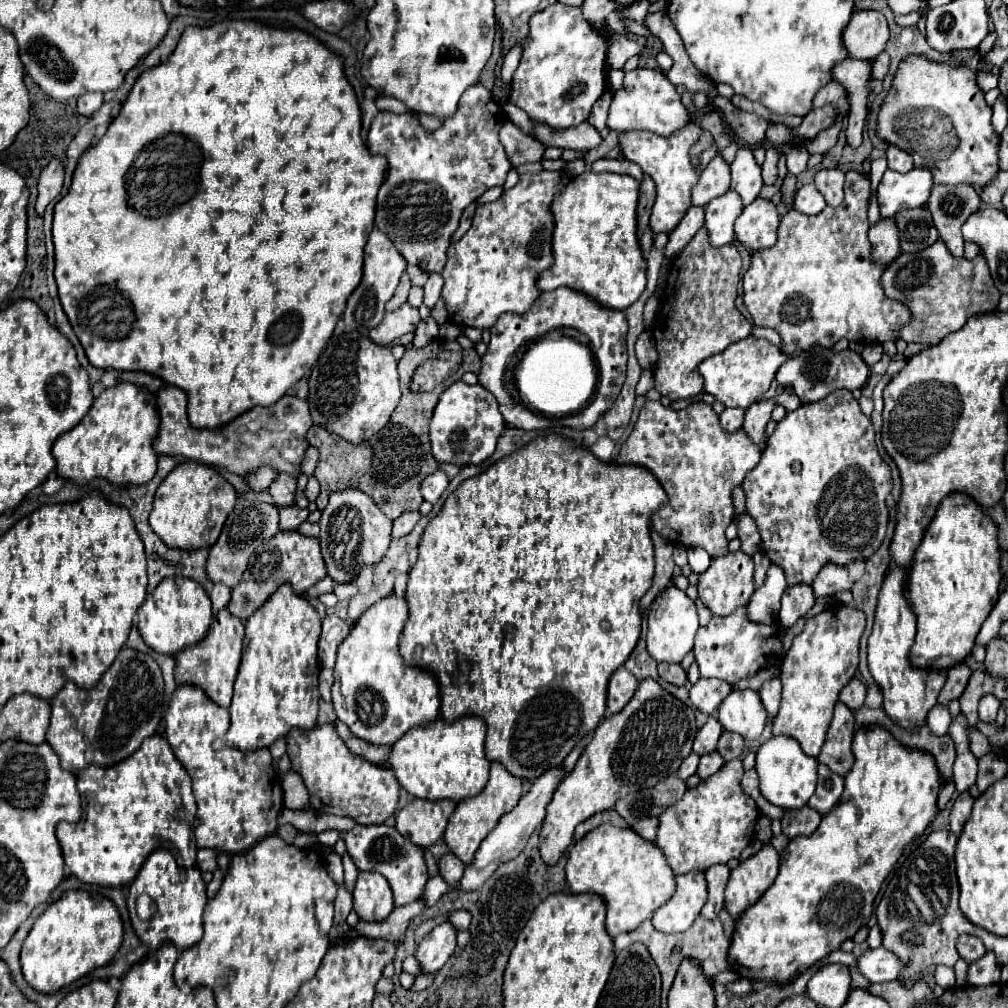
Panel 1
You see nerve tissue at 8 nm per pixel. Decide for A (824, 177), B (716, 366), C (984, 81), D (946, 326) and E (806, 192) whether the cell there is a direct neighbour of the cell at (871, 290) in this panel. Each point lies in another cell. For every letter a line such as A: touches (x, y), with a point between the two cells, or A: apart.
A: touches (843, 193)
B: touches (781, 352)
C: apart
D: touches (895, 301)
E: touches (809, 215)

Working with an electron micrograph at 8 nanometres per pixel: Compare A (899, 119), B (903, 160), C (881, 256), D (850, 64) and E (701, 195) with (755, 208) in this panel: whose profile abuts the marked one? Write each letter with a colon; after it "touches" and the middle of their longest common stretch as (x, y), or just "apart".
A: apart
B: apart
C: apart
D: apart
E: apart

